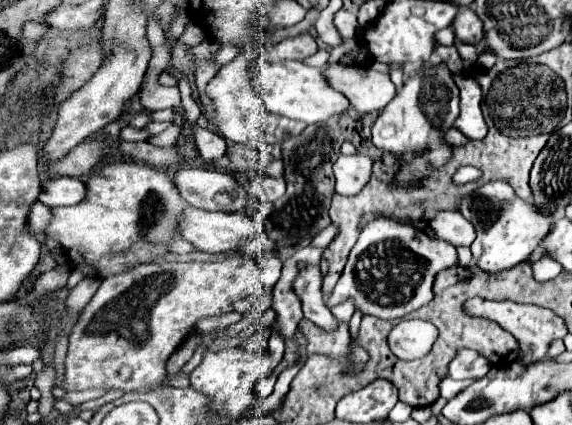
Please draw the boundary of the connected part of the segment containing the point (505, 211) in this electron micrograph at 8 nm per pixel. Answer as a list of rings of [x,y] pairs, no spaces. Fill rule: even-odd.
[[[491,181],[459,203],[461,215],[473,223],[477,239],[471,245],[473,265],[485,273],[499,273],[525,261],[553,227],[553,215],[539,213],[531,203],[515,197],[507,181]]]

